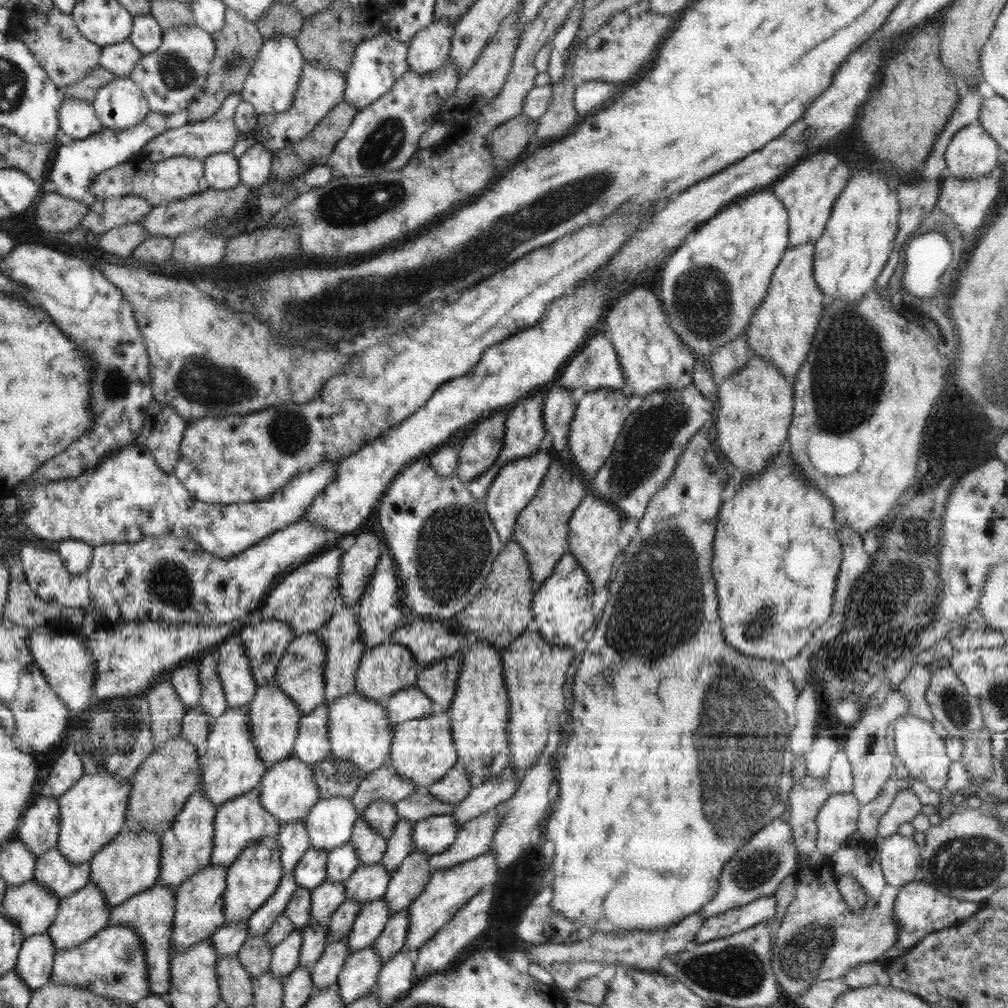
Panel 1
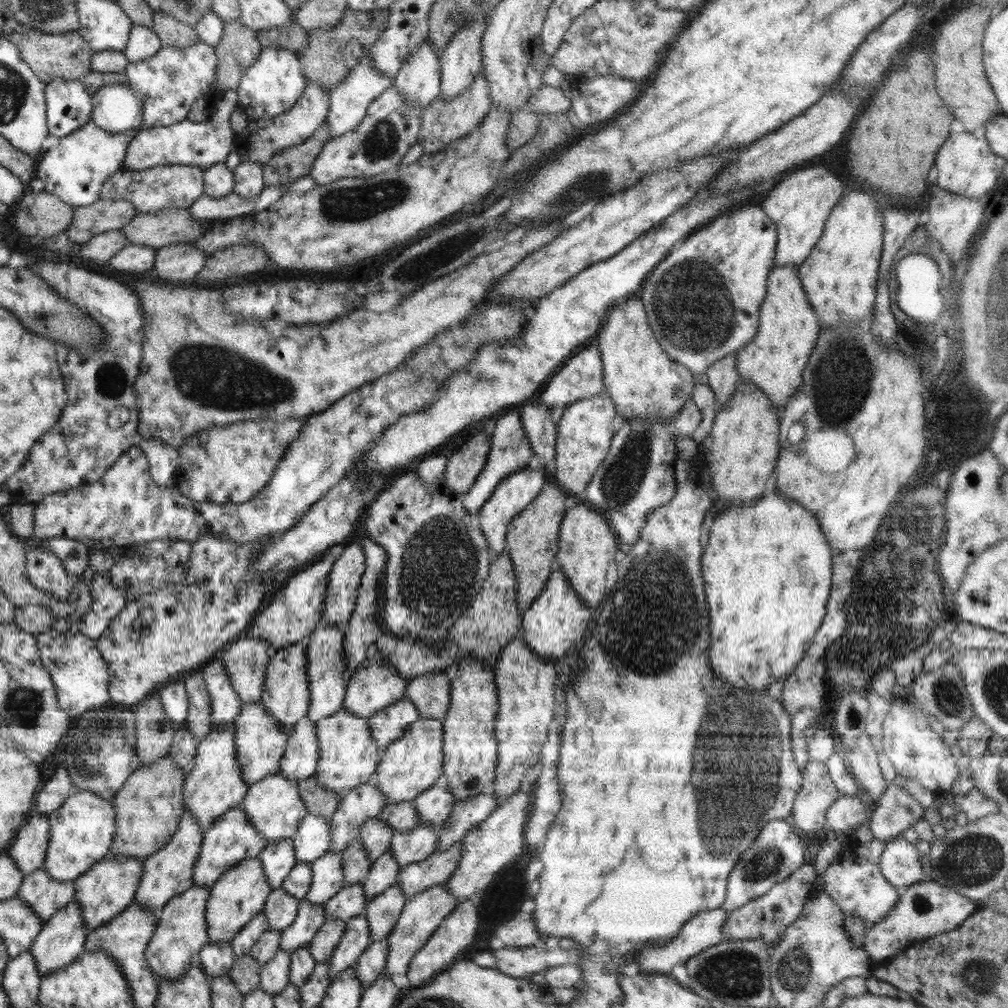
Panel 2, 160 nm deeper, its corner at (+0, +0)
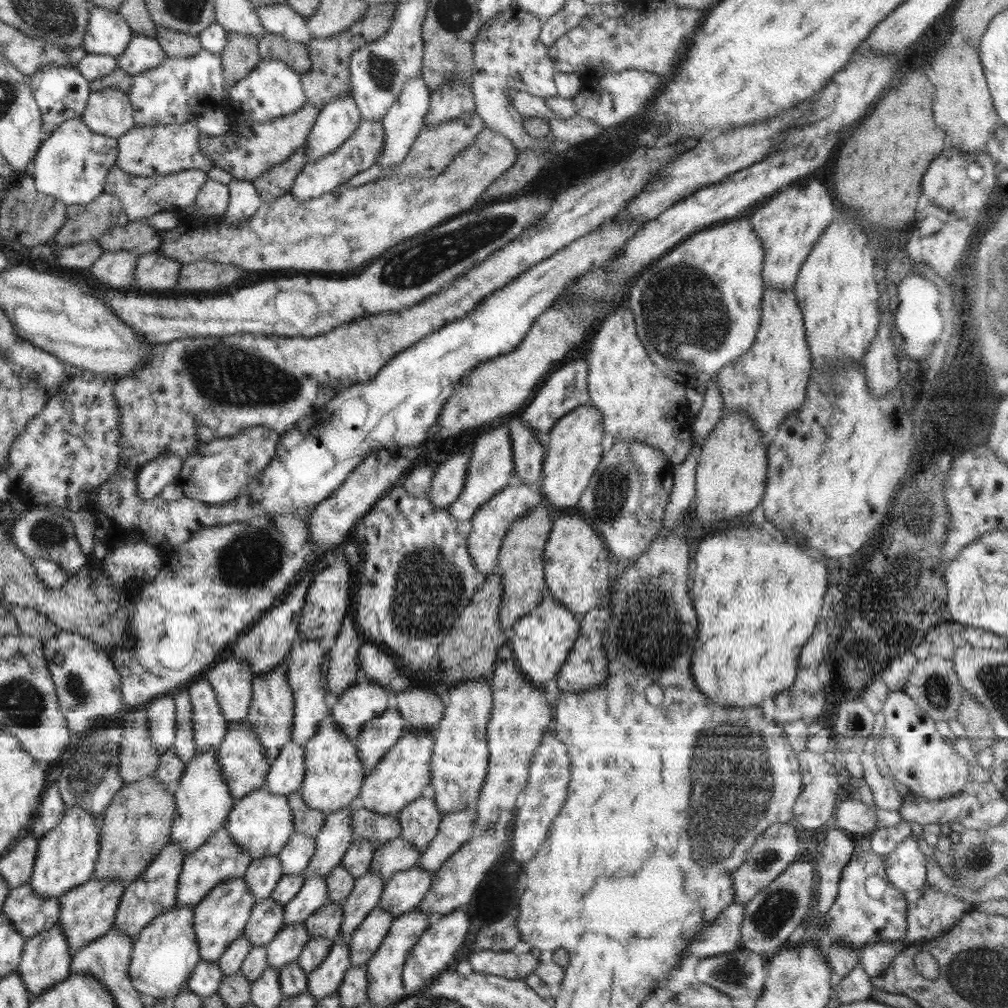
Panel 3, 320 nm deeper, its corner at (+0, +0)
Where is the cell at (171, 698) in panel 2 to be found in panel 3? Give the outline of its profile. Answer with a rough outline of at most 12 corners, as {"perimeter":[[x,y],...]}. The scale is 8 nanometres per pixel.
{"perimeter":[[173,696],[154,699],[146,710],[150,736],[160,754],[173,746]]}

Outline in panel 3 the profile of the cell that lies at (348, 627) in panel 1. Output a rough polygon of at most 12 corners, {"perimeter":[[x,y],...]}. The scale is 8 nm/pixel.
{"perimeter":[[297,640],[288,658],[296,716],[304,746],[330,717],[320,641]]}

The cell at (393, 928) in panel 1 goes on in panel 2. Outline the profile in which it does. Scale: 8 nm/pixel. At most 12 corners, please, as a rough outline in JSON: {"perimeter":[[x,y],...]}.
{"perimeter":[[388,937],[372,942],[353,966],[364,987],[383,974]]}

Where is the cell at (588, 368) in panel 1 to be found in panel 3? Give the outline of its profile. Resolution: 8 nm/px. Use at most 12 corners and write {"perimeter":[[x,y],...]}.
{"perimeter":[[587,361],[545,378],[520,416],[543,444],[553,424],[591,404]]}

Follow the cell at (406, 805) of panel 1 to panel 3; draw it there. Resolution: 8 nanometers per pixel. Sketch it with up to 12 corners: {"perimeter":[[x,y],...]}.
{"perimeter":[[354,806],[351,829],[380,845],[402,834],[398,813]]}

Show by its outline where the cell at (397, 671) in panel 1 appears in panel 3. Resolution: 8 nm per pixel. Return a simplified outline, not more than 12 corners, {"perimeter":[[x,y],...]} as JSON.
{"perimeter":[[357,683],[331,716],[350,740],[393,704],[376,683]]}

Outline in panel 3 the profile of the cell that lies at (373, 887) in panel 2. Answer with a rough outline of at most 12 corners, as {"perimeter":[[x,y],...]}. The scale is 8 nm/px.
{"perimeter":[[367,871],[341,902],[348,938],[379,906],[384,880]]}

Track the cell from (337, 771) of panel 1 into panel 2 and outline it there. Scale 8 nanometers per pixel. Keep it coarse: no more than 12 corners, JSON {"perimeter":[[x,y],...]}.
{"perimeter":[[315,776],[298,781],[308,813],[332,818],[343,797]]}

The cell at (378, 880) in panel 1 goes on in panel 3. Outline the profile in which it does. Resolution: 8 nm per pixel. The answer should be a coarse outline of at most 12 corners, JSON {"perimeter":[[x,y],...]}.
{"perimeter":[[341,903],[321,906],[305,920],[310,939],[336,940]]}

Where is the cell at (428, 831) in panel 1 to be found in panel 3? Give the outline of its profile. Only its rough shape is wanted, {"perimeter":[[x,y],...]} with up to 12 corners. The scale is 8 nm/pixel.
{"perimeter":[[403,837],[375,850],[369,870],[384,880],[416,866],[422,852]]}

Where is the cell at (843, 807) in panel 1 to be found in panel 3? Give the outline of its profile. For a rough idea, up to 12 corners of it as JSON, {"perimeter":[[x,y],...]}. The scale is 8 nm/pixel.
{"perimeter":[[842,796],[838,828],[868,836],[876,827],[876,811],[862,801]]}

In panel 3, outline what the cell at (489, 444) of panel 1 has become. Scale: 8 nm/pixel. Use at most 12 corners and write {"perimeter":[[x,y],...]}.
{"perimeter":[[452,456],[433,472],[427,493],[447,508],[462,492],[468,456]]}

